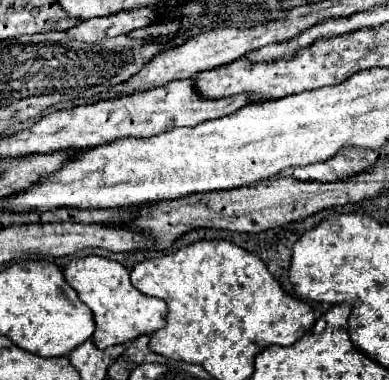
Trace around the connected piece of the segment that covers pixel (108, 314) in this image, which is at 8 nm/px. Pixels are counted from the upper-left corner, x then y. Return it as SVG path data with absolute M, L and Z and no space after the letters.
M96 254L74 258L64 268L64 278L78 292L78 298L92 310L96 322L92 340L100 350L132 342L142 334L154 334L166 326L166 302L136 290L128 270L110 258Z

